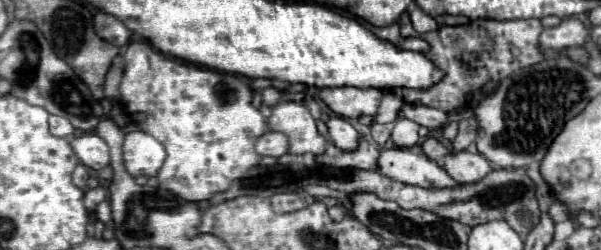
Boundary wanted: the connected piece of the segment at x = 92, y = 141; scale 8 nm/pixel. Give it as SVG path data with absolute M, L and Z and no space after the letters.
M86 132L80 138L72 138L72 150L86 168L100 170L110 164L108 144L92 132Z

